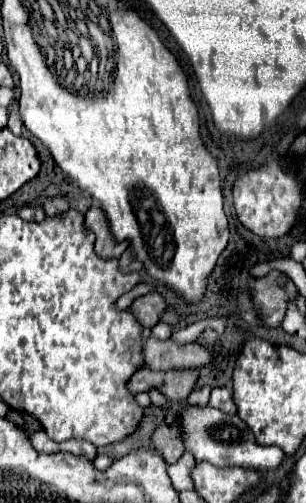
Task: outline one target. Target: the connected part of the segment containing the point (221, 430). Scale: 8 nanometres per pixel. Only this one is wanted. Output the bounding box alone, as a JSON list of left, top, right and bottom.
[172,401,284,469]

